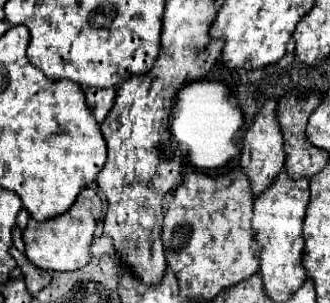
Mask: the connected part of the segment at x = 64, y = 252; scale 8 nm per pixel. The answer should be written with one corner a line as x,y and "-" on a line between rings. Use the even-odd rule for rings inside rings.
89,186
85,188
75,204
65,212
55,216
53,220
47,222
37,222
29,218
27,228
23,230
23,240
25,240
25,254
27,258
43,270
53,270
53,272
69,272
85,266
85,258
91,258
91,238
97,226
97,220
101,218
101,198
97,192

